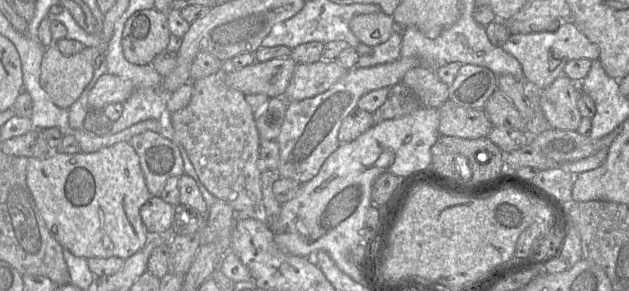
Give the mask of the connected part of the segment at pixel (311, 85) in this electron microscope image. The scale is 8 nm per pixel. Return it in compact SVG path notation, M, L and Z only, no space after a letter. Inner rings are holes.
M336 60L297 64L283 97L288 102L313 98L327 91L347 72Z

